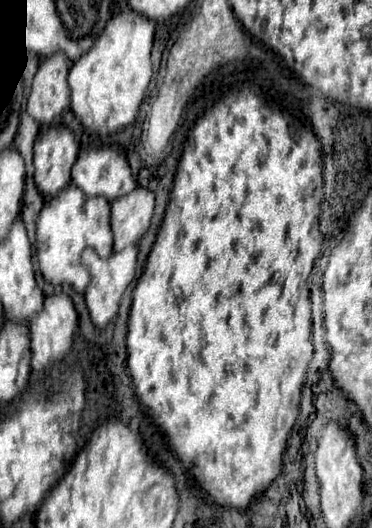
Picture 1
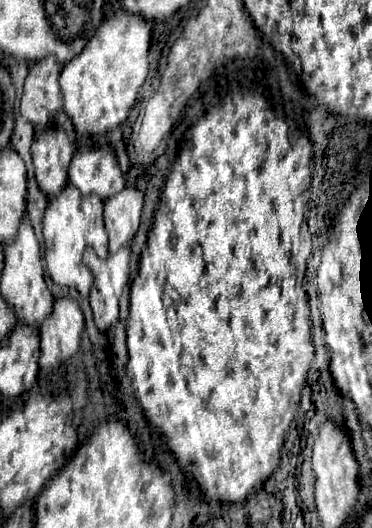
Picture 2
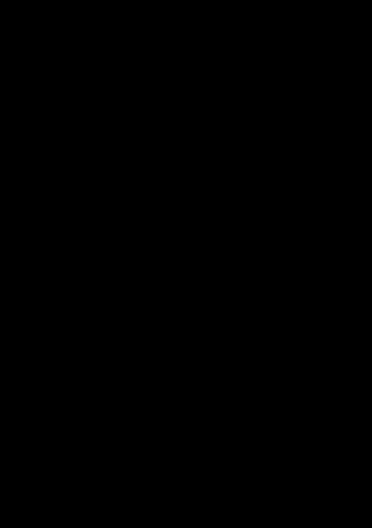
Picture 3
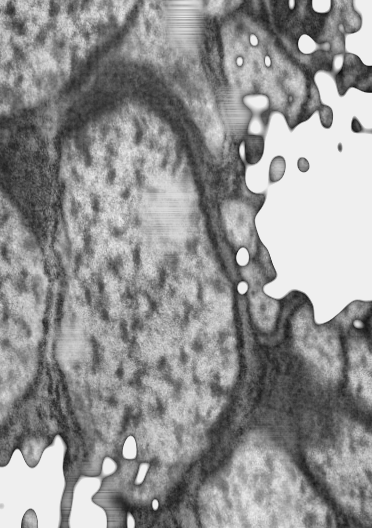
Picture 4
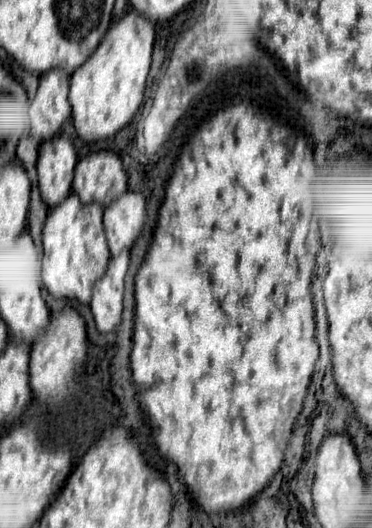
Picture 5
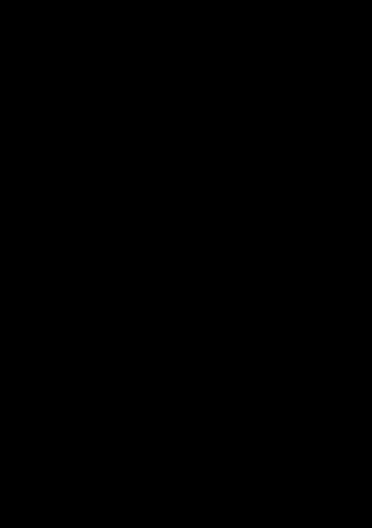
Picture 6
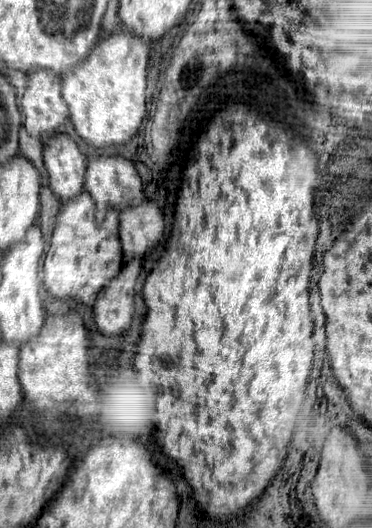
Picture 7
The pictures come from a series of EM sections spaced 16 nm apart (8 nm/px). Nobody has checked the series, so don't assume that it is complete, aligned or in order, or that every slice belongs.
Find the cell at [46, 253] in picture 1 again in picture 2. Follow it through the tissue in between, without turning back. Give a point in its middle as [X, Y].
[71, 226]

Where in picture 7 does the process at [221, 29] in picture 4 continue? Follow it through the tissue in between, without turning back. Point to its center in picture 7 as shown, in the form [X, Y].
[106, 101]

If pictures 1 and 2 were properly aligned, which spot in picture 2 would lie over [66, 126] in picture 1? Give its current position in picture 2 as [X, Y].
[60, 126]

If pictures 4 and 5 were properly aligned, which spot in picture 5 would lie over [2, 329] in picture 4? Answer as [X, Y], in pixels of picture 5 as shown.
[371, 332]

